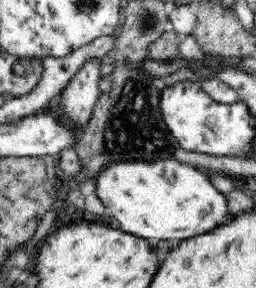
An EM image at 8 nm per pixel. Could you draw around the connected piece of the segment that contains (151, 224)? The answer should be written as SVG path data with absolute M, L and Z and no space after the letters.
M176 159L110 162L94 175L104 208L120 222L119 228L140 238L179 243L220 226L230 217L226 197L208 181L204 171Z

